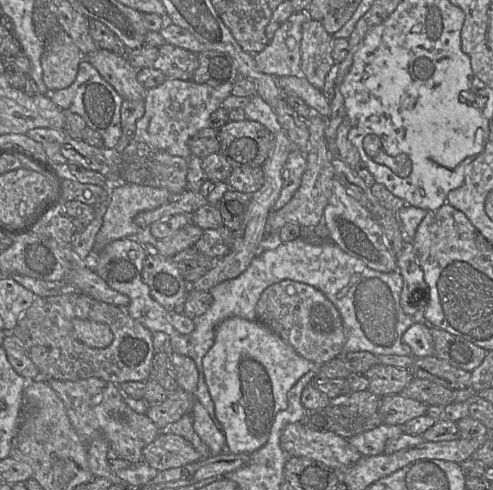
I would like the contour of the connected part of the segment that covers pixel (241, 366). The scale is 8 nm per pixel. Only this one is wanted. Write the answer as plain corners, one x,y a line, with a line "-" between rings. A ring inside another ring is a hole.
231,317
217,327
215,341
202,359
205,381
214,402
215,415
226,438
226,450
251,454
263,447
269,439
276,414
286,409
288,392
308,371
318,368
303,358
279,335
257,320

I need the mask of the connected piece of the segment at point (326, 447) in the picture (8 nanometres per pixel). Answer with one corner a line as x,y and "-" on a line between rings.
303,423
286,425
280,436
280,445
288,457
305,457
320,461
339,472
355,464
363,455
336,433
317,431

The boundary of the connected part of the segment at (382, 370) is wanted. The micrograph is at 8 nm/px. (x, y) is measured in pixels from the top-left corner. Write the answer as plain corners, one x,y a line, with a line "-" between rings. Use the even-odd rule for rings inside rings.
383,364
373,365
364,375
369,381
368,390
380,397
399,394
414,379
409,369

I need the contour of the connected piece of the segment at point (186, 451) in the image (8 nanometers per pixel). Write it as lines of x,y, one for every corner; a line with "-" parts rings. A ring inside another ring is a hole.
162,430
143,449
142,456
142,461
158,471
181,467
202,458
189,441
167,430

